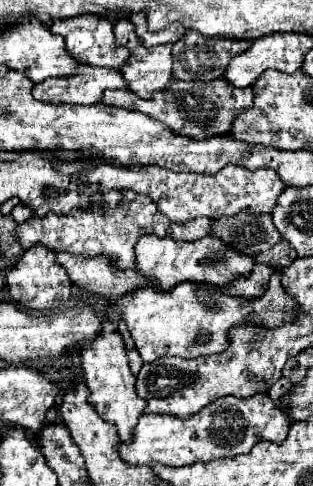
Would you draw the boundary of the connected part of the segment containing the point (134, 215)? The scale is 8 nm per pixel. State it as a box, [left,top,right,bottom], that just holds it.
[16,193,210,269]

